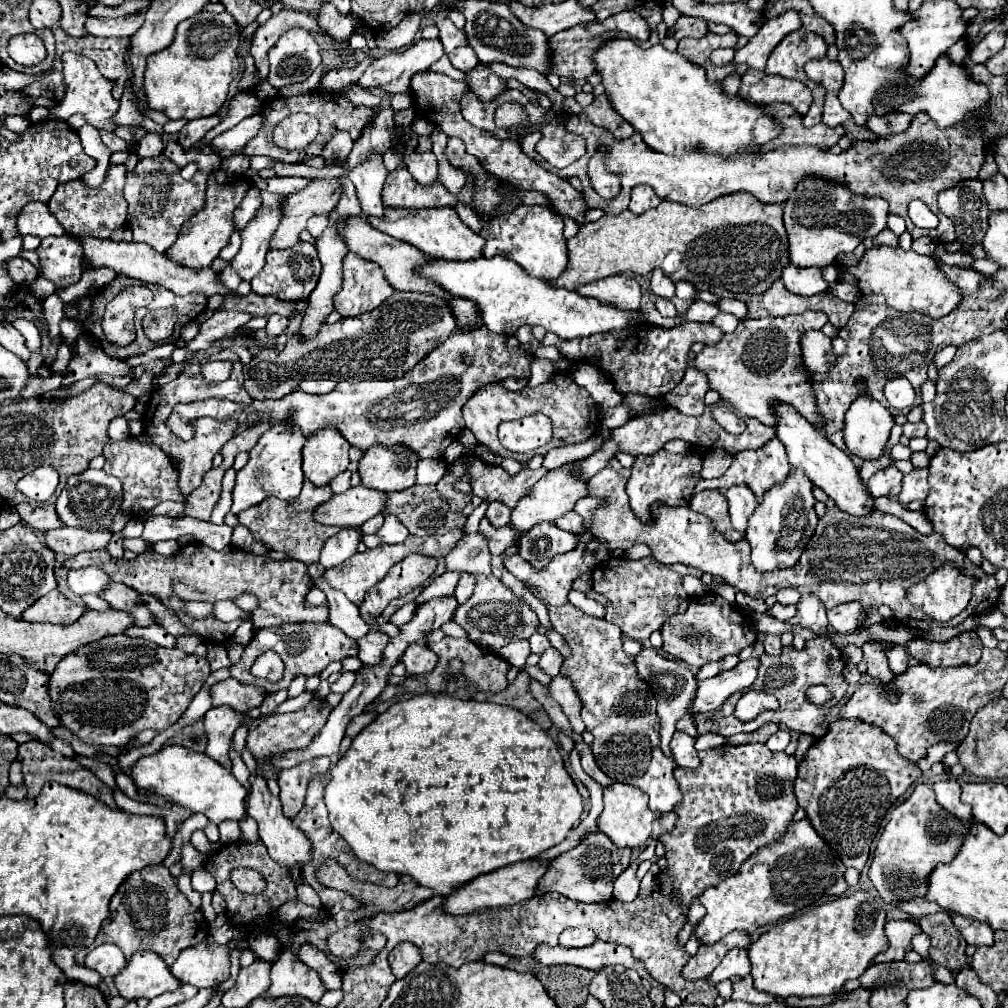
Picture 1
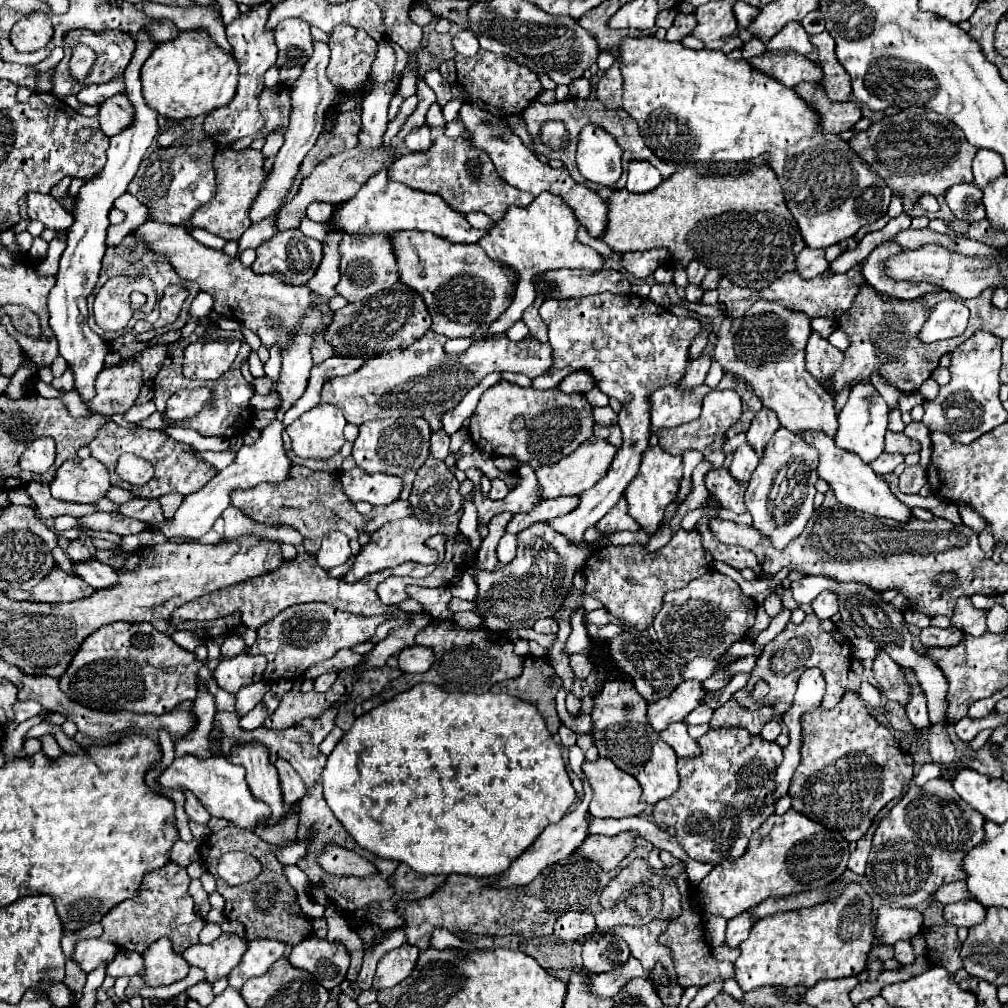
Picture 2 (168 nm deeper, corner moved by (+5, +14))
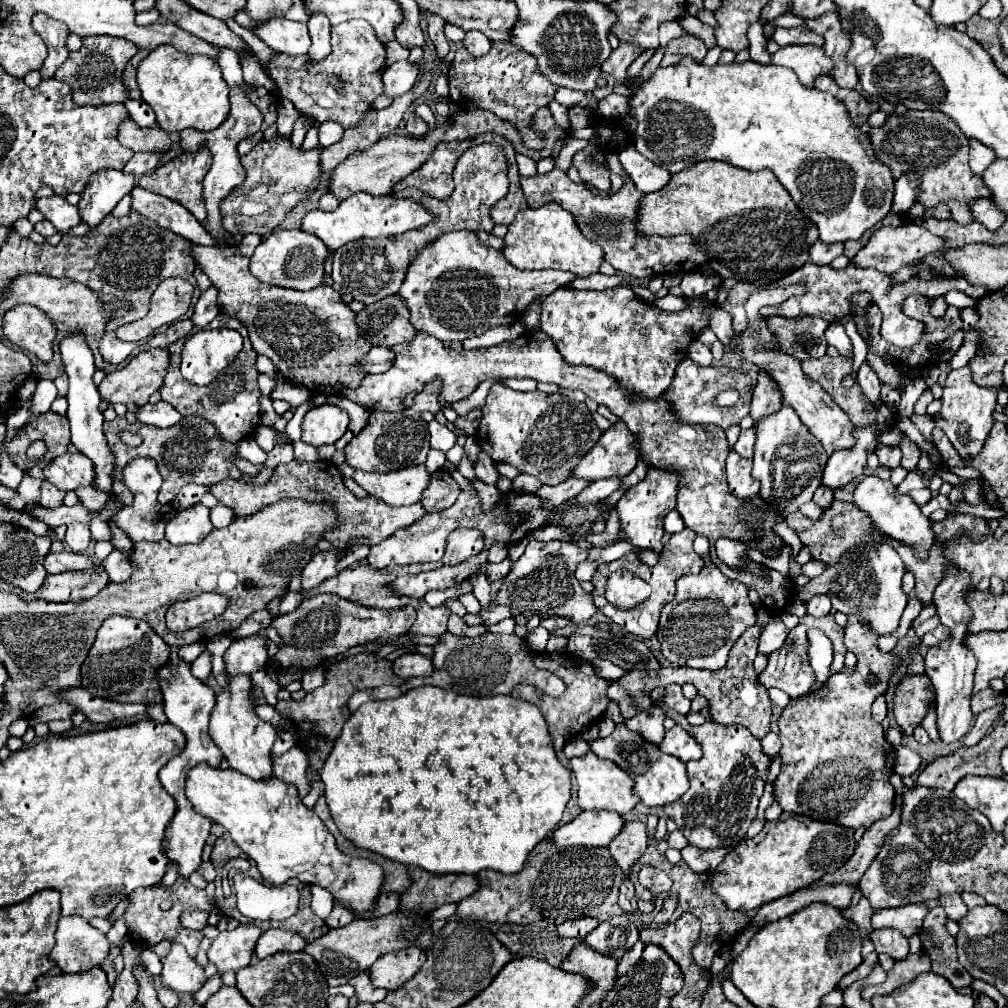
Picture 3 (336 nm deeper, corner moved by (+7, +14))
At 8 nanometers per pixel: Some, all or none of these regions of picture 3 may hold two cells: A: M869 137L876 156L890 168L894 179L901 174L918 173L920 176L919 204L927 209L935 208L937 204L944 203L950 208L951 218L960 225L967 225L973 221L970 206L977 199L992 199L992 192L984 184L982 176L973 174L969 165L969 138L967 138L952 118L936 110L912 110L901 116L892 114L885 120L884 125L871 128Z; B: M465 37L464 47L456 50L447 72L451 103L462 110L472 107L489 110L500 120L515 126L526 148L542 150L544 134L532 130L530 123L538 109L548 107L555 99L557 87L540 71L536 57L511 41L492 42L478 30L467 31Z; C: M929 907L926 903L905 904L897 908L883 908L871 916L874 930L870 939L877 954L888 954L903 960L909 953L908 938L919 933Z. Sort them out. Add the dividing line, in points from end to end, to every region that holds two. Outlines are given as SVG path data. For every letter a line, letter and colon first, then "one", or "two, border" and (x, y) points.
A: one
B: two, border (492, 42), (490, 49), (479, 56), (473, 55), (464, 47)
C: two, border (875, 929), (879, 927), (894, 927), (907, 939)

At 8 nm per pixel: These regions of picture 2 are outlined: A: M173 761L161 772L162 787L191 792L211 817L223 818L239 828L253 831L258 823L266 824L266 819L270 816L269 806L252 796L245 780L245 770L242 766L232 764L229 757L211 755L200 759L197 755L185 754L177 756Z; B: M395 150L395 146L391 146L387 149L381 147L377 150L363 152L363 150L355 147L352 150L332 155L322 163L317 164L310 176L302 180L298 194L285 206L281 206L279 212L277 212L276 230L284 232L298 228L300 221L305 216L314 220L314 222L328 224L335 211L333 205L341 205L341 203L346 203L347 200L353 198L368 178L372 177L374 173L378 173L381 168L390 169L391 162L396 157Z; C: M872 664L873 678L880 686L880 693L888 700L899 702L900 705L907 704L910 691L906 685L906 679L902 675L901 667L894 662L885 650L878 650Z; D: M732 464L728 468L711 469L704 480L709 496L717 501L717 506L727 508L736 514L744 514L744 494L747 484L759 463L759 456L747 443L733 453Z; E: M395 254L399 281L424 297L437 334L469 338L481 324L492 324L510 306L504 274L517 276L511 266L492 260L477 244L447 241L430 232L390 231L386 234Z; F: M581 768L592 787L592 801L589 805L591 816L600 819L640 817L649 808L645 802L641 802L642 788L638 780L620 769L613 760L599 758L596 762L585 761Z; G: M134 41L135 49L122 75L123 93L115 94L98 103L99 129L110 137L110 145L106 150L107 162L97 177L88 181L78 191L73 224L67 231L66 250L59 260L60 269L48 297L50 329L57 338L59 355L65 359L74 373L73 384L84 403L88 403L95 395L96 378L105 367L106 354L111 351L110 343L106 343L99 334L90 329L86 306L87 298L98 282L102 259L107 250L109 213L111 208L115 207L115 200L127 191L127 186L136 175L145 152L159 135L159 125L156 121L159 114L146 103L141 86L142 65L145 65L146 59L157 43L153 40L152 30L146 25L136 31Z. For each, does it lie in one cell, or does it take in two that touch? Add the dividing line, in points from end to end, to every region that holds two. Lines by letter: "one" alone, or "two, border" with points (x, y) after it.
A: one
B: two, border (332, 205), (328, 202), (313, 201), (306, 207), (306, 215)
C: one
D: two, border (729, 469), (729, 474), (732, 477), (739, 483), (746, 485)
E: one
F: one
G: two, border (123, 92), (129, 102), (132, 118), (129, 123), (110, 137)

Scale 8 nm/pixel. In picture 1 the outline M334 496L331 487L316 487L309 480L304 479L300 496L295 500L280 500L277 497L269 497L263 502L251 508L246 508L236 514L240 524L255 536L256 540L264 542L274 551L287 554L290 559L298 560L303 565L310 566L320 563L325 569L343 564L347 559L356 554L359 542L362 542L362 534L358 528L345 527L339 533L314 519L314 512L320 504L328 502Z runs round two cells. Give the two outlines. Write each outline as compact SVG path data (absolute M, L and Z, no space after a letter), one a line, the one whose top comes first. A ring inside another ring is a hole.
M304 479L300 496L295 500L286 501L277 497L269 497L263 502L239 512L236 516L239 523L243 524L256 540L264 542L274 551L287 554L290 559L310 566L313 563L319 563L320 552L327 539L333 535L330 527L316 522L314 512L320 504L328 502L333 496L331 487L316 487L312 482Z
M345 527L339 533L333 532L320 552L319 563L325 569L345 563L358 552L359 542L362 542L362 534L358 528Z

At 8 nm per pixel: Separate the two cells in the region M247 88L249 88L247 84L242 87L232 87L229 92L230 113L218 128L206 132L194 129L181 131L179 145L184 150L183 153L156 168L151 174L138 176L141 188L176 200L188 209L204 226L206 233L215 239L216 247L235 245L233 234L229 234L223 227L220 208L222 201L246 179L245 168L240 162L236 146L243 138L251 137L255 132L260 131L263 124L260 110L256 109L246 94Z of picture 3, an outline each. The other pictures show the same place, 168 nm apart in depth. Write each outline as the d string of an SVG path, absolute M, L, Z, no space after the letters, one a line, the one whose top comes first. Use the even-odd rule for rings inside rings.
M244 84L242 87L232 87L229 92L229 99L231 110L226 118L218 128L211 131L199 131L194 129L186 129L179 133L180 148L183 153L194 153L200 150L207 149L212 158L212 165L210 165L206 177L203 180L203 197L205 210L207 211L207 218L201 223L204 226L206 233L215 239L216 247L232 247L235 245L233 234L229 234L223 227L223 217L220 211L221 203L235 188L239 188L244 179L246 179L245 168L240 162L240 156L236 151L238 143L246 137L251 137L255 132L260 131L263 124L263 117L260 110L250 102L246 94L249 85Z
M203 149L194 153L182 153L175 157L174 160L156 168L151 174L138 176L139 186L149 192L176 200L202 223L207 218L203 197L203 180L212 165L211 155L207 149Z

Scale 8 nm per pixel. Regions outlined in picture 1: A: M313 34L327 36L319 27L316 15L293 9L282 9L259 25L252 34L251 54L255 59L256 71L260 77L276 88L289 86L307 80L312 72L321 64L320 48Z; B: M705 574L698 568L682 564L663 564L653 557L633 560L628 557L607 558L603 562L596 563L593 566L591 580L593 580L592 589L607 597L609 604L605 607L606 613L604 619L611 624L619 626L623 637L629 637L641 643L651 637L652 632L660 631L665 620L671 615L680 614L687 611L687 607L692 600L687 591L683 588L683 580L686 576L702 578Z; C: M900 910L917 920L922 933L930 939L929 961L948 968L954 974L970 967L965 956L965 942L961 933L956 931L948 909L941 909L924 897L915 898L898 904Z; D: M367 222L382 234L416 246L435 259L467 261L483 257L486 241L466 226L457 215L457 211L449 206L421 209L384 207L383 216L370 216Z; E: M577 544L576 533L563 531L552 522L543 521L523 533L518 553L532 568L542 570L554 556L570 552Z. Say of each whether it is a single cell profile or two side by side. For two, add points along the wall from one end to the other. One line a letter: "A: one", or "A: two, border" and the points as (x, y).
A: two, border (313, 33), (299, 26), (291, 27), (285, 32), (268, 50), (269, 71), (267, 76)
B: one
C: two, border (948, 912), (933, 912), (923, 915), (917, 920)
D: one
E: one

